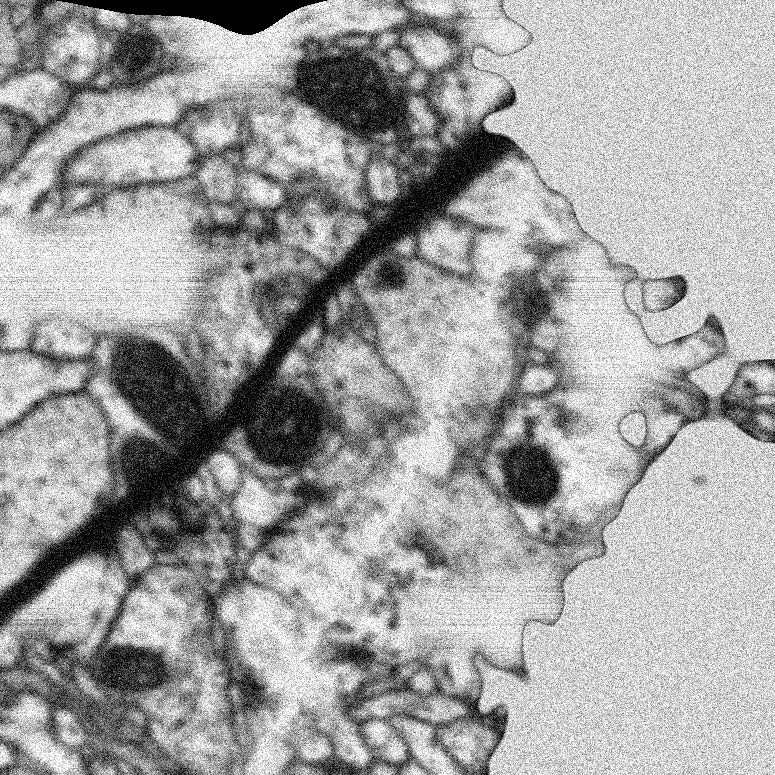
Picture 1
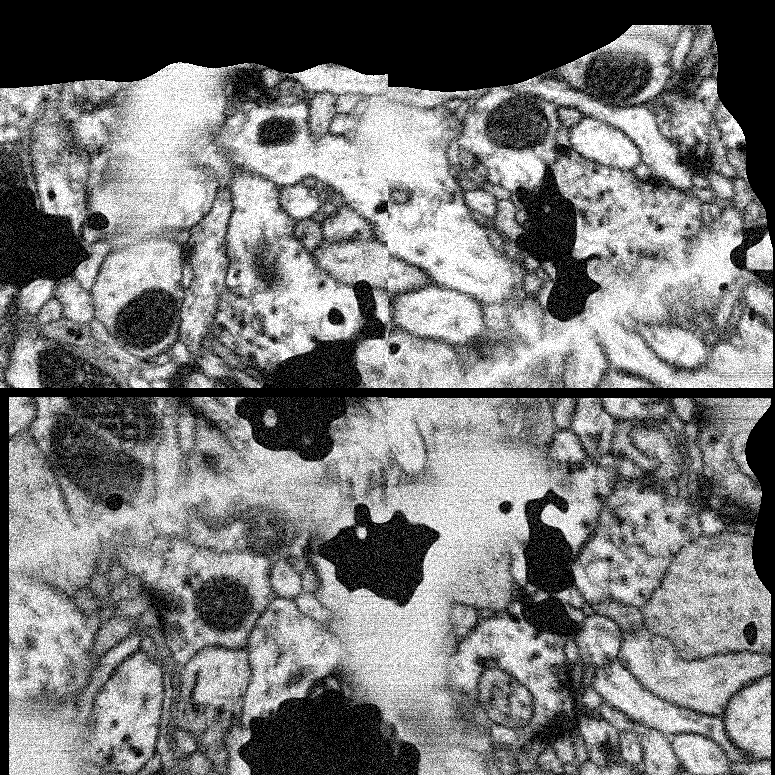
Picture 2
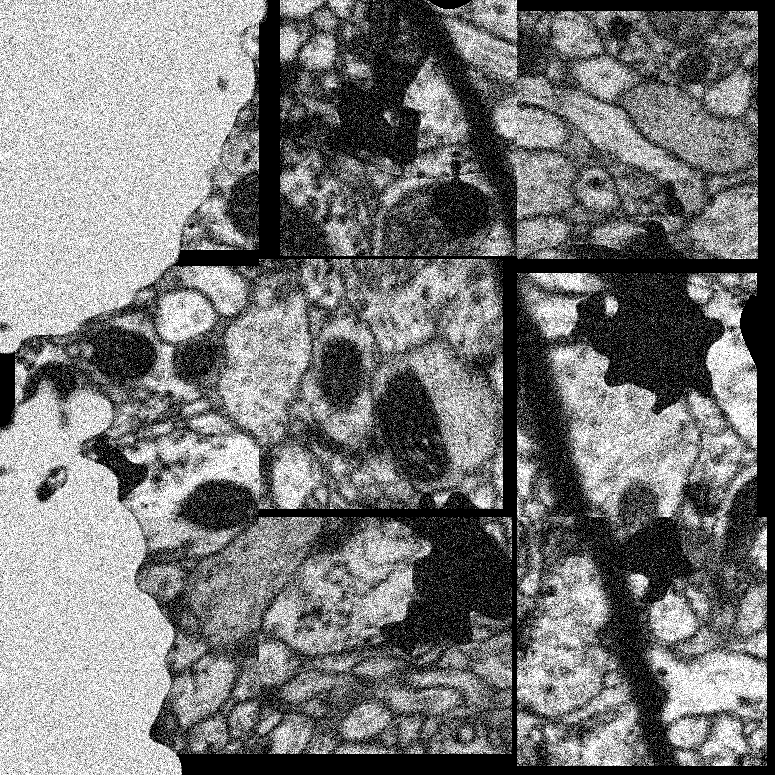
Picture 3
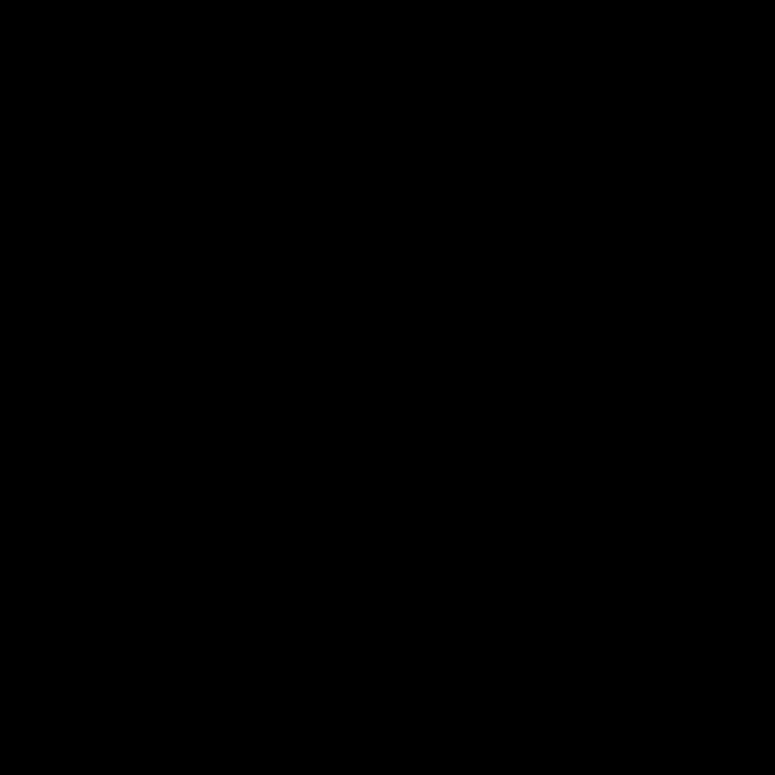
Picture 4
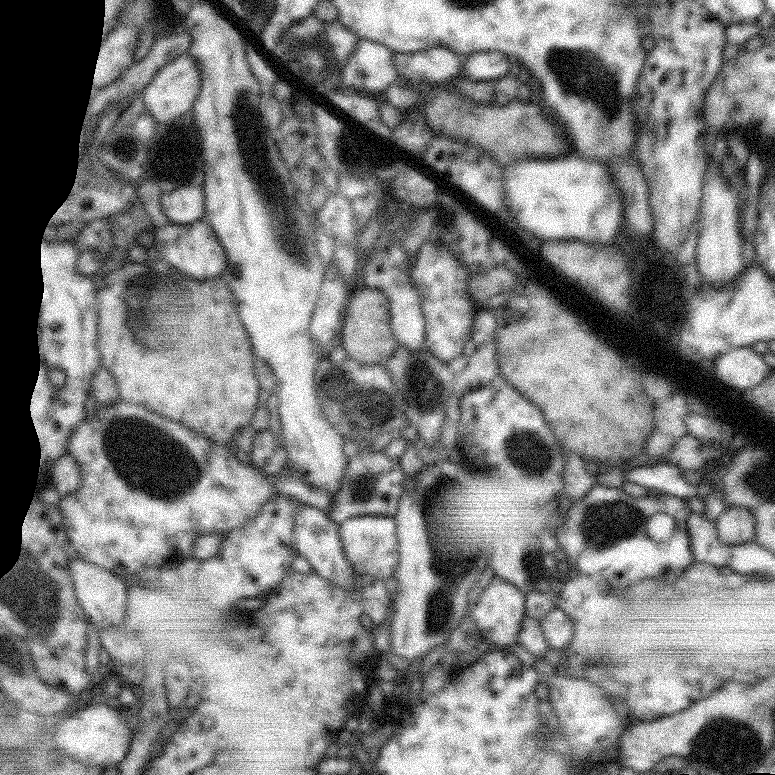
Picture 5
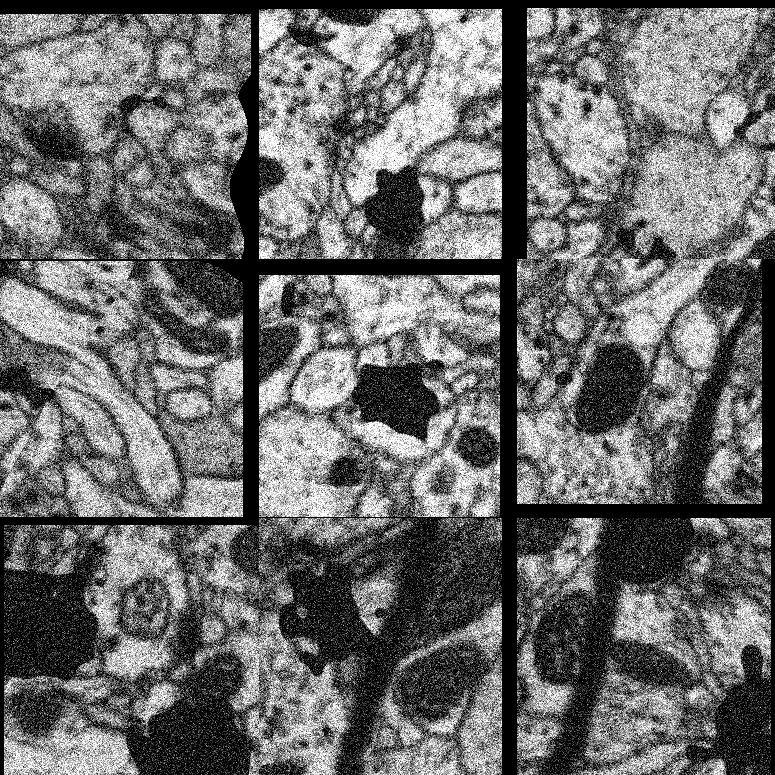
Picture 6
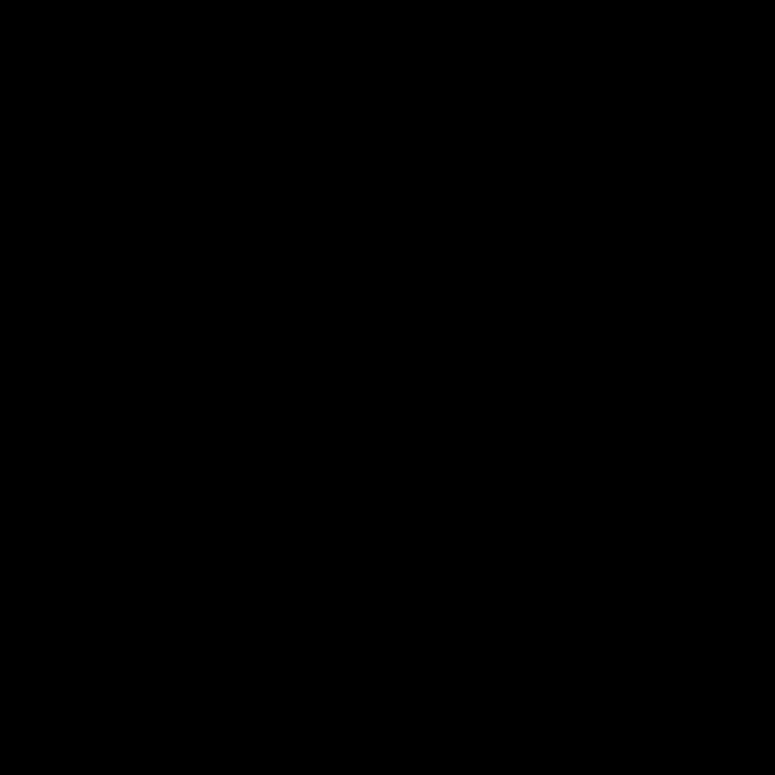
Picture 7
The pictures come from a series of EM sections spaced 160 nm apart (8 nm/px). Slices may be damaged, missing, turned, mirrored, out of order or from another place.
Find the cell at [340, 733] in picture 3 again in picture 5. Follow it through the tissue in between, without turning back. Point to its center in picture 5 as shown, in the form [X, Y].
[502, 607]

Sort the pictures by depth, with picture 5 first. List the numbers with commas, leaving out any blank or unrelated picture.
5, 2, 6, 1, 3

